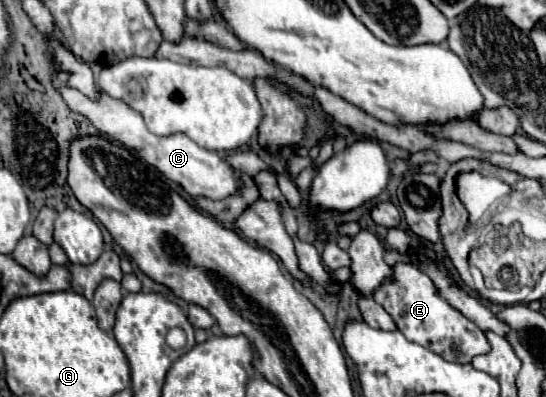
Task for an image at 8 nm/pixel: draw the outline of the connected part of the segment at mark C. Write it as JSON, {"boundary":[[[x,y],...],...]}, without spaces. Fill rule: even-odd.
{"boundary":[[[53,71],[53,85],[61,91],[61,95],[67,101],[71,111],[77,111],[77,113],[85,115],[101,133],[105,133],[105,135],[121,141],[123,145],[135,149],[151,167],[161,171],[167,179],[179,183],[191,197],[195,197],[195,199],[197,197],[207,197],[207,199],[213,199],[213,201],[221,201],[221,199],[227,199],[231,195],[241,193],[243,179],[223,155],[219,155],[215,151],[209,151],[209,149],[203,149],[201,145],[197,145],[187,135],[157,137],[145,127],[141,115],[137,115],[137,111],[133,111],[131,107],[125,107],[125,103],[121,103],[119,99],[111,99],[103,91],[101,91],[99,101],[85,99],[85,95],[81,95],[79,91],[69,89],[65,85],[65,79],[67,79],[65,73]]]}

